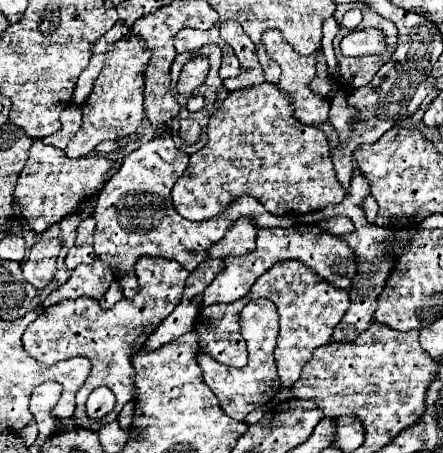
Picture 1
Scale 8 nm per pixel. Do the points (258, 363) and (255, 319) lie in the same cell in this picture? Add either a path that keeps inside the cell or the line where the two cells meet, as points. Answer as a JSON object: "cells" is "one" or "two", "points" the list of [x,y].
{"cells":"one","points":[[255,358]]}

